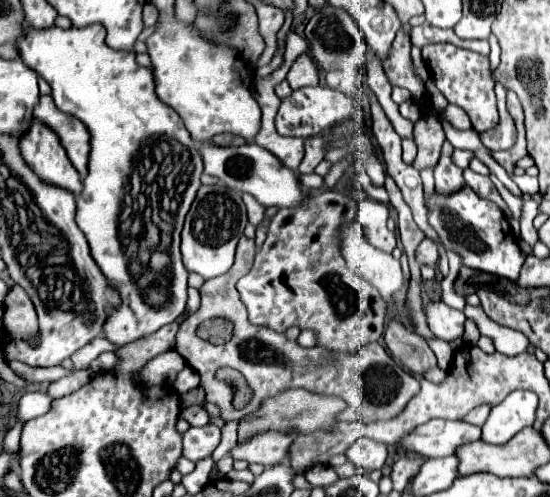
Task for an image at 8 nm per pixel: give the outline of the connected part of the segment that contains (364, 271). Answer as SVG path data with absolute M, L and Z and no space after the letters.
M358 222L342 228L340 248L350 270L372 282L380 290L388 308L394 310L394 306L390 304L390 296L402 286L400 262L392 254L380 252L370 246Z

